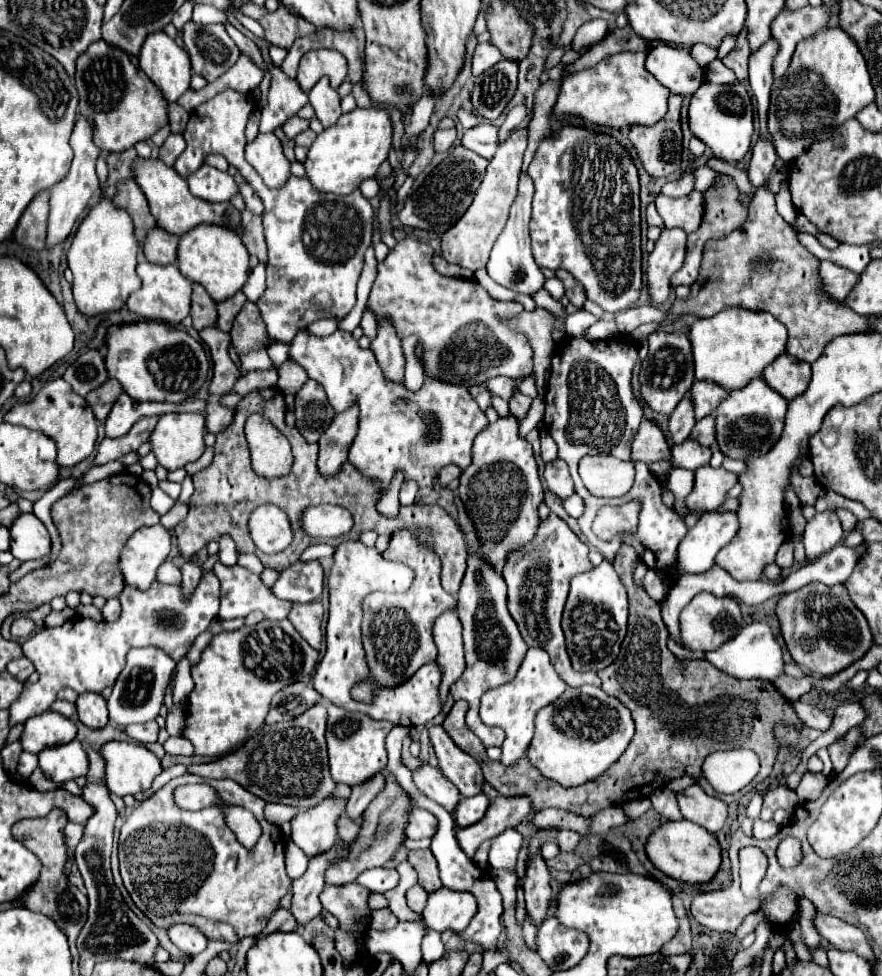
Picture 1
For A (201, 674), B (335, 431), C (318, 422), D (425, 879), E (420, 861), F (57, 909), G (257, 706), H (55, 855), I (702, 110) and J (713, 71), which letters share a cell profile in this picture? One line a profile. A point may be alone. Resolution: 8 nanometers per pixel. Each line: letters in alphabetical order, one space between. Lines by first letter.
A G
B
C
D E
F H
I
J

